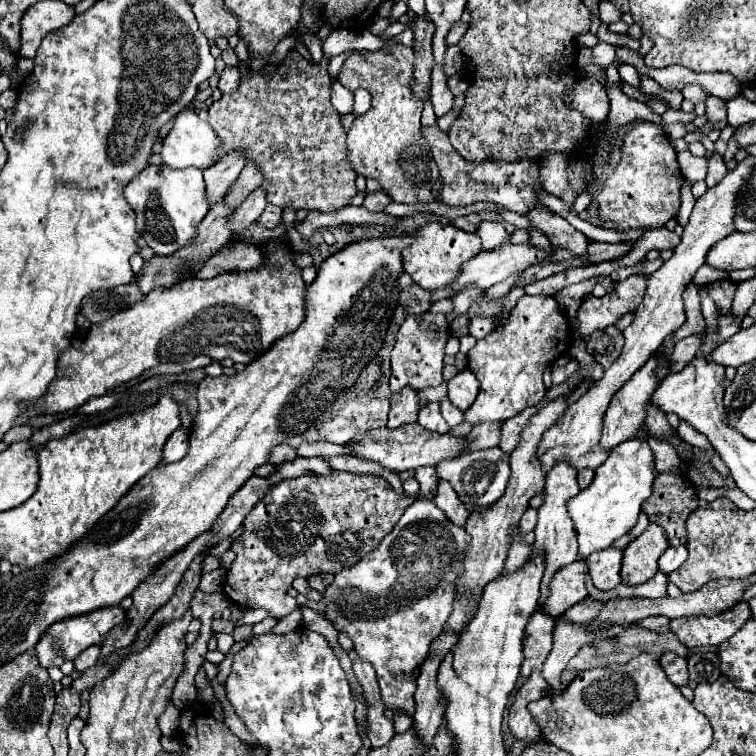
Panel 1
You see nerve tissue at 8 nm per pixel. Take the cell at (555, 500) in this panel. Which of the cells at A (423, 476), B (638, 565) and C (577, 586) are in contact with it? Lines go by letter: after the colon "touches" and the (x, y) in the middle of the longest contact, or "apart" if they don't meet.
A: apart
B: apart
C: touches (550, 582)

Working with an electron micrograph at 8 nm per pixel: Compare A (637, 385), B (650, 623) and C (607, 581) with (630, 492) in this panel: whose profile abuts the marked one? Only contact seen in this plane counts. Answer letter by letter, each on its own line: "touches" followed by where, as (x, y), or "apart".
A: touches (622, 441)
B: apart
C: touches (598, 550)

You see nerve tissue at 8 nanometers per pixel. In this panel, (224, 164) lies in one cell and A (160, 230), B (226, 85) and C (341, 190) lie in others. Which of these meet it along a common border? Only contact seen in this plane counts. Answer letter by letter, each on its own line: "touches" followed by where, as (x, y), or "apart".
A: touches (205, 188)
B: apart
C: touches (239, 149)

